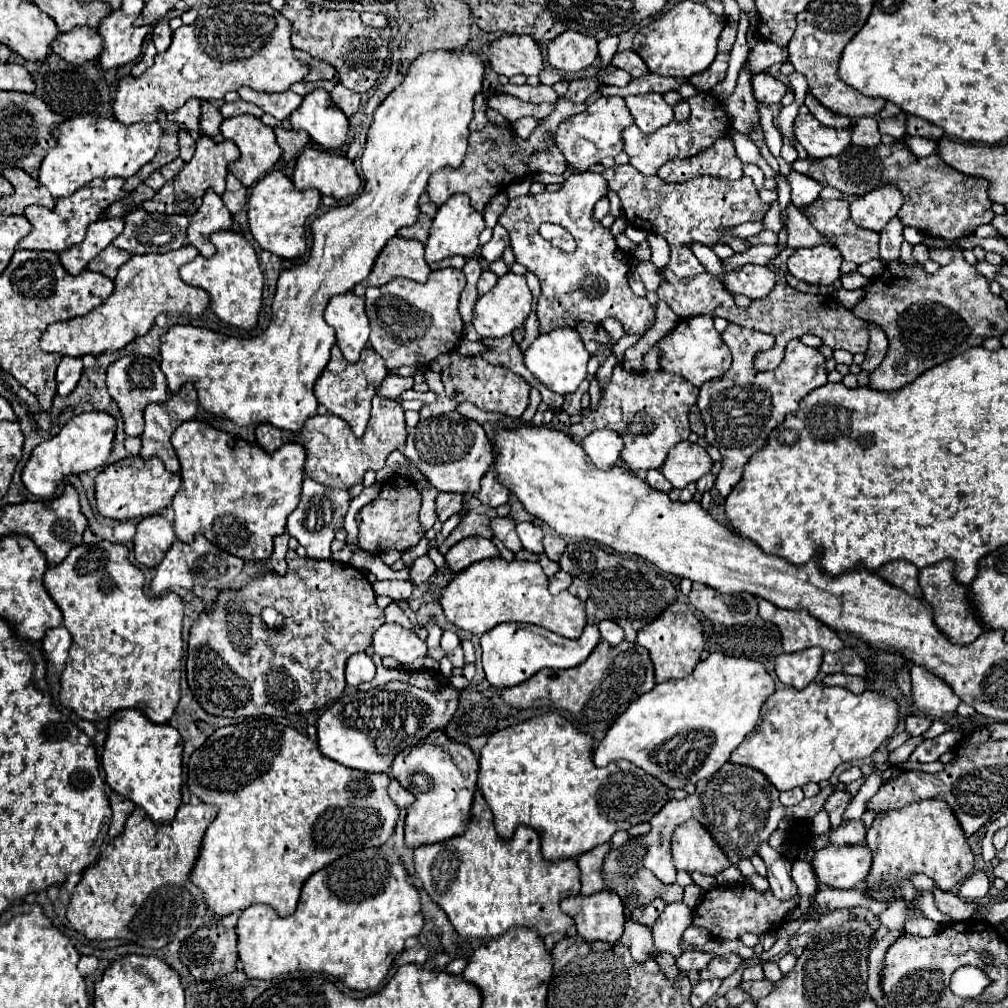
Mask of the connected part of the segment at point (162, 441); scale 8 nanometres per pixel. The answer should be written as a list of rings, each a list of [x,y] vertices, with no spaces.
[[[185,383],[177,393],[169,395],[167,401],[163,403],[149,403],[145,407],[145,431],[141,435],[141,441],[143,441],[143,447],[141,447],[141,457],[143,459],[149,459],[149,457],[159,457],[163,463],[165,463],[165,469],[171,471],[171,473],[177,473],[179,471],[179,459],[175,455],[175,449],[171,445],[171,435],[173,431],[183,423],[183,421],[189,421],[195,417],[195,411],[197,411],[197,393],[193,389],[193,385]]]

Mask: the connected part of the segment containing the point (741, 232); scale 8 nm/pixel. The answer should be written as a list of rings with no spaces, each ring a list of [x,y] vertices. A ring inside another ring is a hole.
[[[757,221],[757,223],[745,223],[745,225],[739,225],[739,229],[737,229],[737,227],[733,229],[733,233],[735,233],[737,237],[749,237],[749,235],[761,233],[763,229],[765,229],[765,223],[763,223],[763,221]]]

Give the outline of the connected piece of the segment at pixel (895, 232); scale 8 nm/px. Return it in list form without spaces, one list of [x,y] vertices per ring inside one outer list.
[[[899,217],[889,221],[889,225],[879,233],[881,235],[881,261],[897,261],[903,245],[903,225]]]

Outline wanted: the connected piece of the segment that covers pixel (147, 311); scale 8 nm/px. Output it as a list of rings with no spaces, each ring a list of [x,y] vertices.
[[[185,245],[177,251],[169,251],[169,253],[149,253],[149,255],[133,255],[127,263],[121,265],[117,277],[115,277],[115,289],[111,293],[111,297],[99,305],[95,311],[89,311],[83,317],[73,317],[65,323],[51,323],[45,333],[41,335],[41,349],[45,353],[59,353],[59,355],[69,355],[69,357],[83,357],[87,353],[91,355],[101,355],[105,351],[115,351],[125,347],[127,343],[131,343],[135,337],[145,335],[155,317],[159,313],[187,313],[191,315],[201,315],[207,305],[209,305],[209,293],[191,285],[185,285],[179,277],[179,267],[193,261],[197,257],[197,249],[193,245]]]

